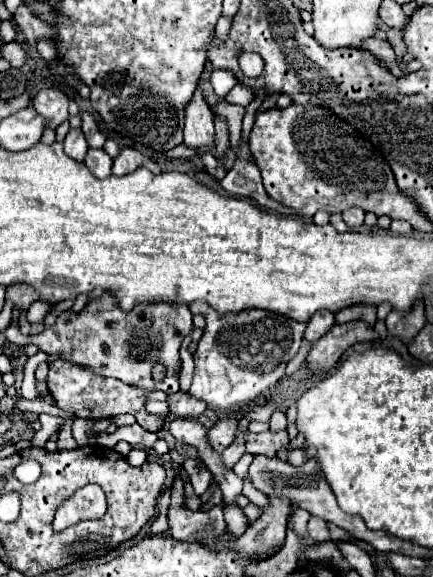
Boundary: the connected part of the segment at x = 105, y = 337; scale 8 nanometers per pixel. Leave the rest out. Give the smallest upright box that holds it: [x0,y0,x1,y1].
[31,298,193,394]

